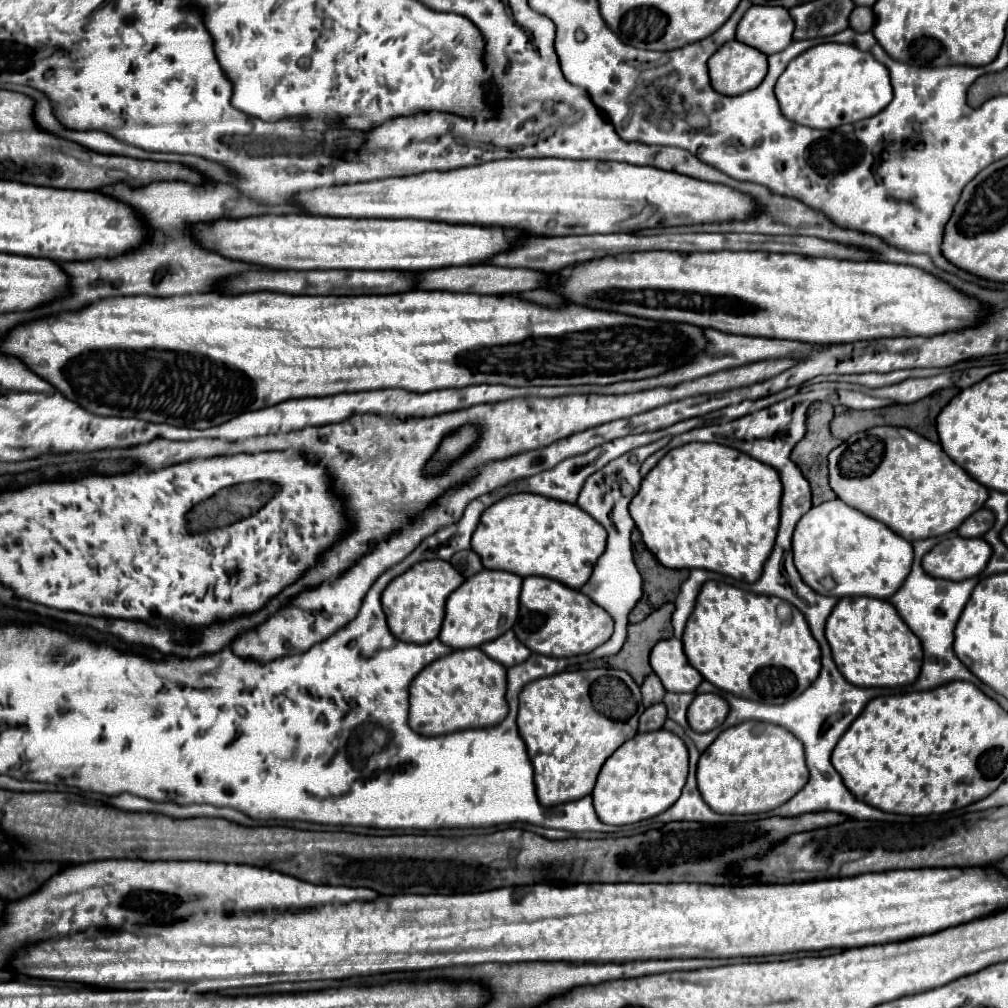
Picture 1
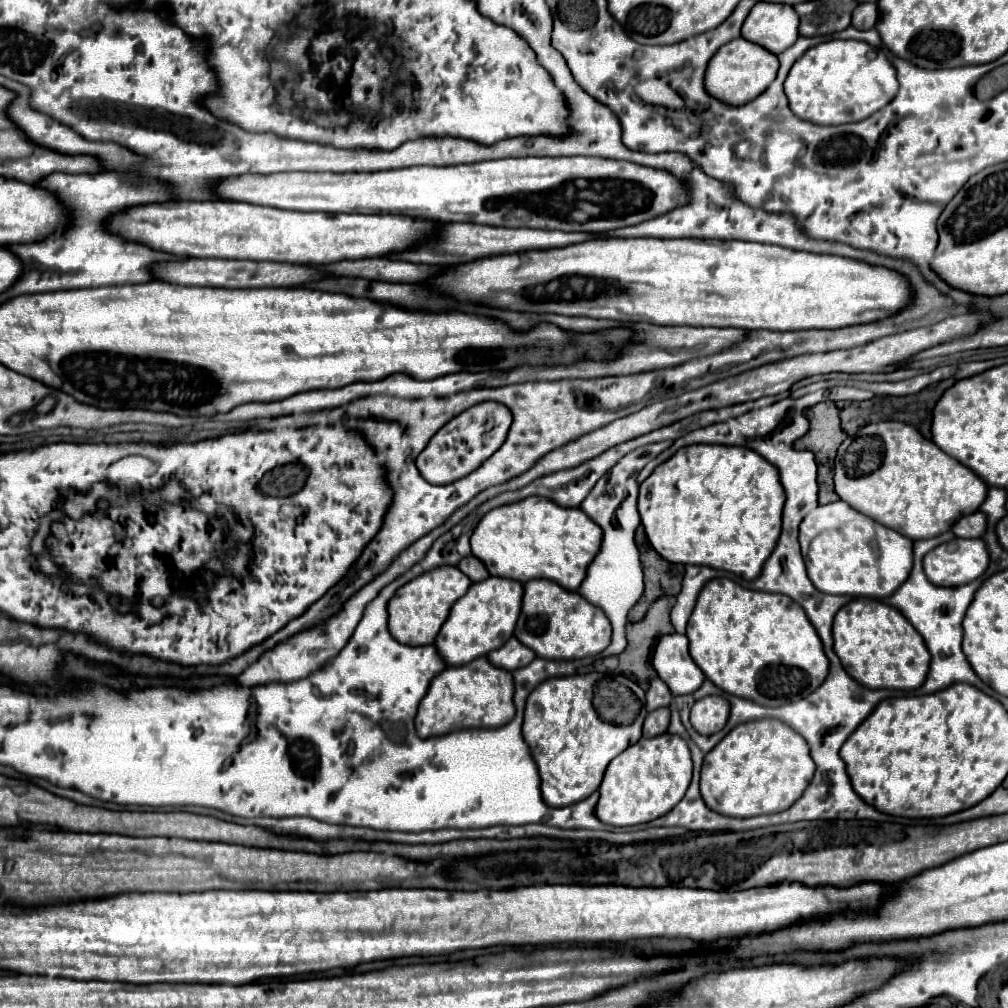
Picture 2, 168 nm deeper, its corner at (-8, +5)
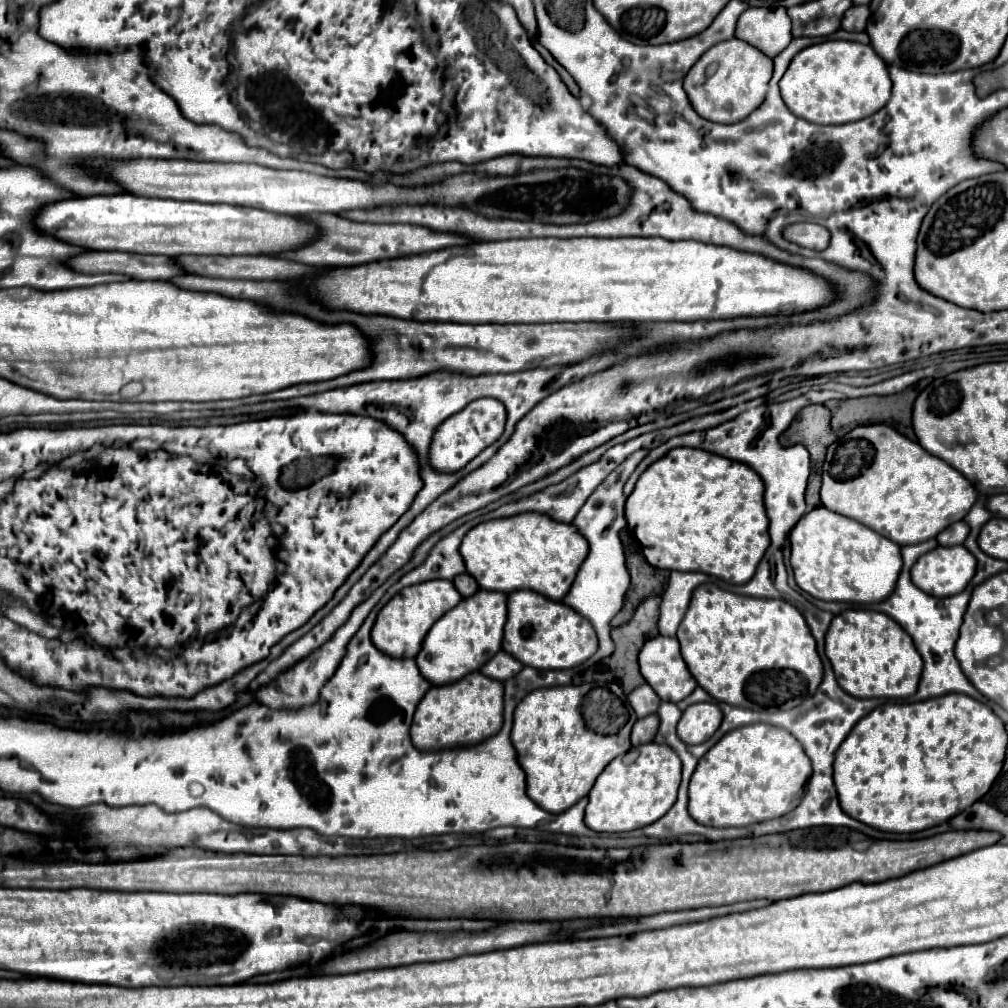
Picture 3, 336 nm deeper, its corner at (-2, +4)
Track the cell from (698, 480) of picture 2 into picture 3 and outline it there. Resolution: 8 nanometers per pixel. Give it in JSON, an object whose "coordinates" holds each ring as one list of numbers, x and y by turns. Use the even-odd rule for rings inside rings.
{"coordinates":[[677,447,655,461,625,503,625,517,649,565,703,571,729,583,747,583,769,547,763,479,741,461,703,449]]}

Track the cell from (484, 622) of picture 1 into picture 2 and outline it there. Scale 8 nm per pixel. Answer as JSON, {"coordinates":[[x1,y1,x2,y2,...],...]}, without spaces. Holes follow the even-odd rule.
{"coordinates":[[491,576,479,584,471,584,469,592,453,604,449,618,437,634,435,648,441,660,447,666,463,666,473,658,487,656,491,650,501,648,507,638,513,636,513,628,521,612,521,598,523,584,515,580]]}

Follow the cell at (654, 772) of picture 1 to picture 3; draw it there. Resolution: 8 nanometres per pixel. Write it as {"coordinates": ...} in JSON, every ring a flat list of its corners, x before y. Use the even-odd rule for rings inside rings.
{"coordinates":[[661,743,639,745,639,757,635,763,625,765,621,757,613,759,597,777,589,803,585,809,585,823,599,833,621,833,637,827,645,827,661,819,677,801,677,789,681,783,681,759,669,747]]}

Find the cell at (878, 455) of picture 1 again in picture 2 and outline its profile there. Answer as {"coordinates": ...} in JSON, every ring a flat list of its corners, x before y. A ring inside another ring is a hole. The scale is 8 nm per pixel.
{"coordinates":[[875,422,863,426,855,436,849,436,837,450,835,458,835,492,851,508,871,516,875,522,893,528,895,532,923,540,933,538,949,530,955,520,977,512,987,496,987,484,975,476,969,468,959,464,955,458,939,450,931,440,925,440,913,426,903,422]]}

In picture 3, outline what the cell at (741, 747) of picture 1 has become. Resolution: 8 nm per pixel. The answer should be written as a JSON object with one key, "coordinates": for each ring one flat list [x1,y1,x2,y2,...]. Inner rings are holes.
{"coordinates":[[755,723,729,731,697,763,689,783,689,813,713,827,745,827,793,811,803,797,811,761,799,741,787,731]]}

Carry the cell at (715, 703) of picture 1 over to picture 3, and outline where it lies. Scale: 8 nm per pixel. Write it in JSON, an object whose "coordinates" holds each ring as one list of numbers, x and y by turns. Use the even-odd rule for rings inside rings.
{"coordinates":[[695,703,683,711,677,725,677,733,683,743,697,745,707,741,723,721,723,713,717,703]]}

